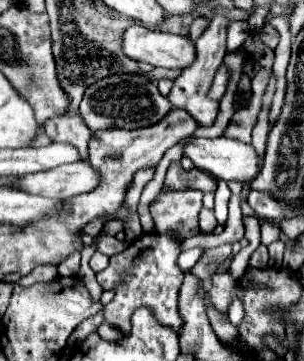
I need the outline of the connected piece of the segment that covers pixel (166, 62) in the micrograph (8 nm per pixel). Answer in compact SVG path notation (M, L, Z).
M131 25L123 37L125 55L165 69L187 69L195 61L195 45L189 37L151 31L143 25Z

